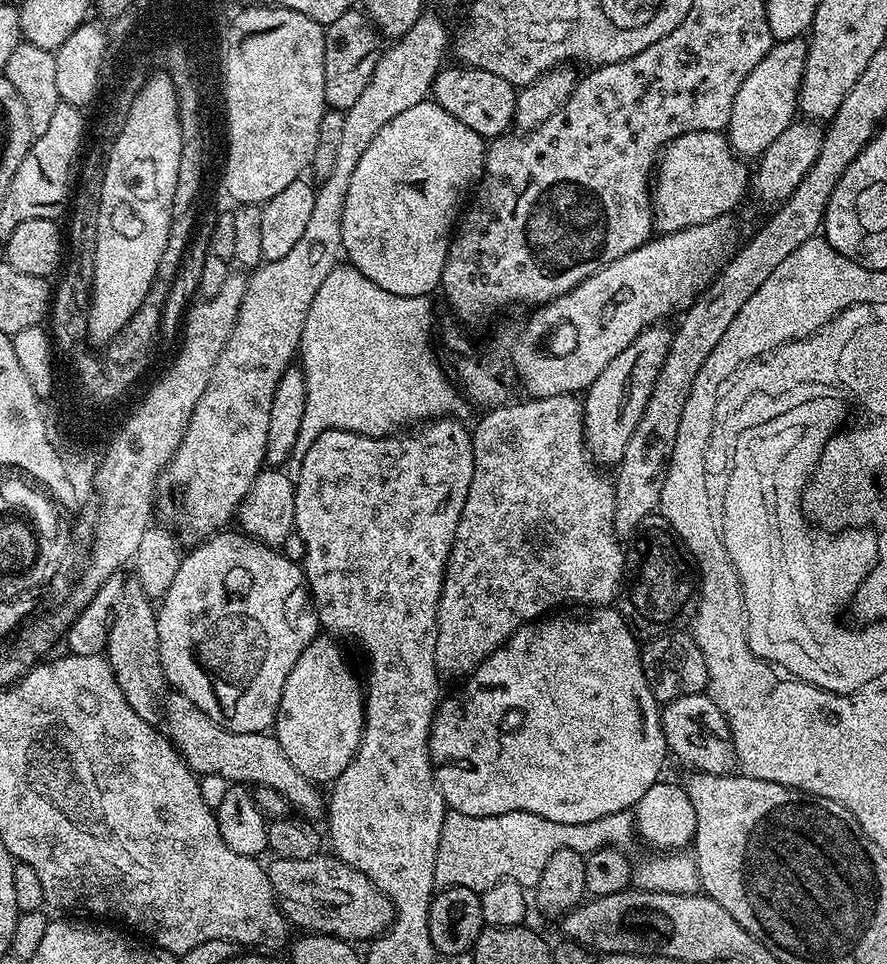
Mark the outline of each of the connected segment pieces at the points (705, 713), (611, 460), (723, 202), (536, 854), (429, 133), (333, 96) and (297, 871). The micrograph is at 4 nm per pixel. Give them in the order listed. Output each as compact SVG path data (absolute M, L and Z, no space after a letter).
M707 693L682 695L663 705L661 724L669 753L674 760L676 758L688 766L688 769L712 775L727 775L735 767L728 720Z
M663 323L644 328L622 354L610 361L610 366L594 378L594 382L582 396L584 405L584 444L588 454L600 466L619 465L622 454L626 454L626 442L630 442L642 410L646 410L646 402L650 402L650 390L654 390L654 382L662 370L662 362L666 362L668 347L672 341L673 329L664 328Z
M698 130L697 132L687 132L678 138L674 138L661 151L658 157L658 163L654 169L654 187L651 189L652 194L652 223L657 233L663 234L666 232L678 232L686 230L690 226L702 226L702 222L710 222L719 216L726 216L735 213L735 208L744 200L744 195L747 197L750 192L750 168L748 168L743 159L737 156L732 150L732 145L729 144L727 135L723 131L711 132L710 130Z
M449 811L444 818L436 882L440 886L466 886L483 890L500 880L513 880L525 886L535 885L550 854L558 850L597 852L599 848L625 846L634 840L634 816L631 811L615 812L589 824L550 822L529 812L511 812L497 816L467 816Z
M431 98L418 102L418 106L410 106L410 110L402 110L402 114L398 114L398 118L390 118L390 122L386 122L386 126L382 126L382 130L378 130L378 134L374 134L374 142L370 142L370 146L366 146L366 154L362 154L362 158L358 158L358 166L354 166L354 178L350 178L350 190L346 190L346 206L342 210L342 242L344 243L342 252L346 260L348 256L347 263L362 274L366 274L366 278L370 278L370 282L382 286L382 290L390 290L390 294L428 296L432 294L432 291L437 291L440 288L442 270L446 266L446 254L448 246L452 242L458 213L461 211L466 197L473 191L474 185L484 175L485 151L485 137L474 134L474 130L470 130L470 126L458 122L458 118L454 118L454 114L446 114L446 110L442 110L442 106L438 106L436 101Z
M349 10L342 14L342 18L334 18L334 22L327 24L324 29L322 78L324 102L329 109L345 113L350 106L354 106L354 102L358 102L362 90L366 90L366 82L370 82L370 74L374 74L381 48L382 40L376 31L376 25L363 11Z
M317 854L310 858L294 858L293 860L273 859L267 865L270 886L276 895L276 905L282 910L284 917L288 919L289 925L296 930L307 930L312 934L322 936L336 936L339 940L357 942L371 942L376 937L382 935L384 931L392 925L392 919L396 916L396 911L392 905L392 900L386 898L362 874L357 868L351 868L346 862L342 862L335 854Z

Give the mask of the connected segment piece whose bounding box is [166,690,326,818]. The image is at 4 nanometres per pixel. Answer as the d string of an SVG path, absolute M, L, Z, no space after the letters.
M175 690L169 691L166 696L166 724L168 720L168 728L166 727L166 735L172 744L176 747L176 751L188 763L188 767L196 773L197 777L204 776L221 776L222 779L228 780L232 784L243 784L245 786L270 786L270 790L278 790L278 794L282 794L282 798L286 798L289 809L296 808L301 817L316 818L316 816L325 811L326 800L322 795L321 789L315 783L302 775L298 770L294 770L294 762L290 762L290 758L286 758L286 750L282 750L282 746L276 741L275 735L268 732L251 732L250 734L238 734L231 732L225 728L220 728L208 717L202 714L202 710L198 710L198 706L194 706L194 702L190 702L190 698L186 698L181 692Z

